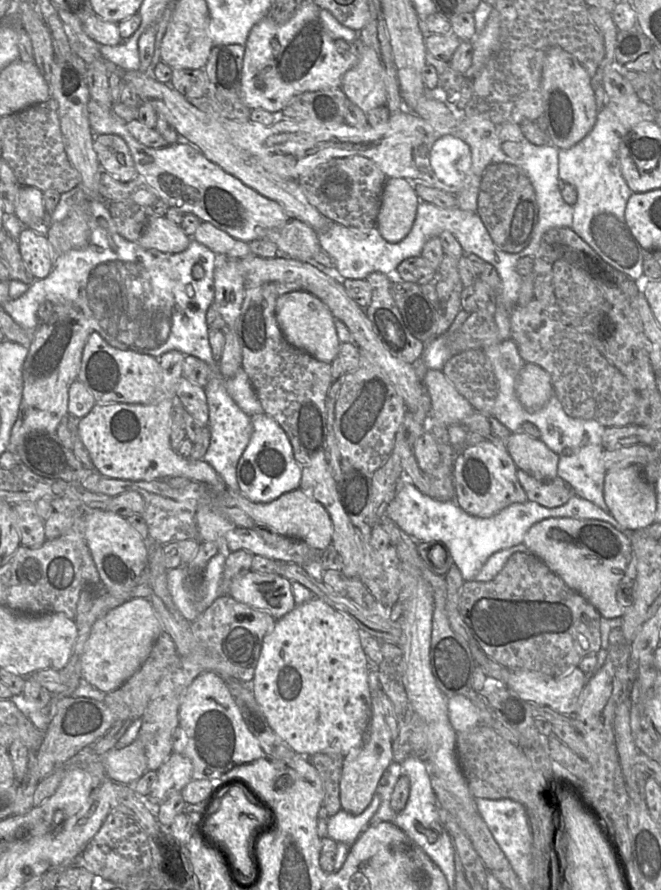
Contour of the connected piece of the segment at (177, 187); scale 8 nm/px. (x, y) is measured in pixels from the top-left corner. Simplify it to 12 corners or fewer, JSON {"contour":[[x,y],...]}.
{"contour":[[90,100],[169,207],[237,241],[272,241],[309,262],[317,231],[209,161],[185,138],[146,147]]}

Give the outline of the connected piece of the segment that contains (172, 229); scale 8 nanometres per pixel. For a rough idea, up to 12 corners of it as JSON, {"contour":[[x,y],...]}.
{"contour":[[163,216],[148,218],[137,241],[143,249],[179,253],[191,241]]}

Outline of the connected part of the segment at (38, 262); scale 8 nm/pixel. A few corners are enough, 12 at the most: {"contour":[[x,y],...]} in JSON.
{"contour":[[24,227],[17,238],[27,269],[36,279],[53,269],[47,237]]}

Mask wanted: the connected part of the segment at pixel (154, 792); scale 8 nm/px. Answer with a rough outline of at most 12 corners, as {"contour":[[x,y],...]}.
{"contour":[[172,752],[157,771],[148,805],[157,807],[193,779],[186,754]]}

